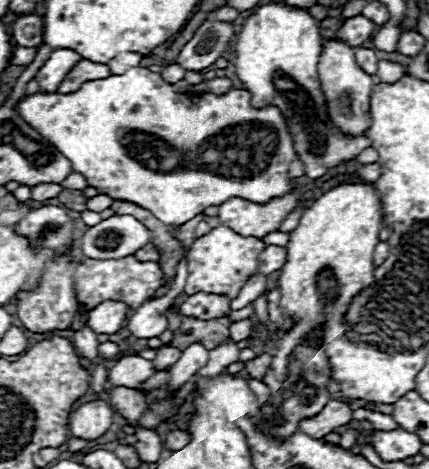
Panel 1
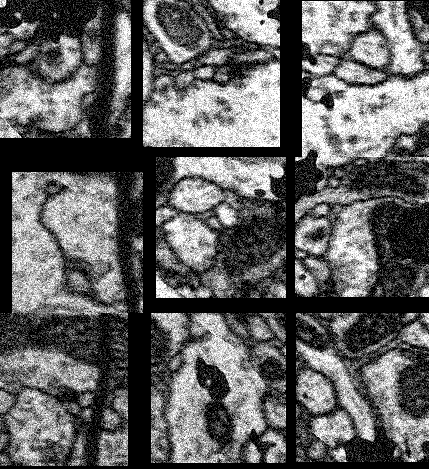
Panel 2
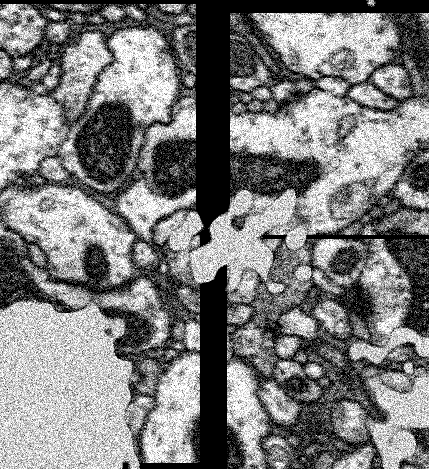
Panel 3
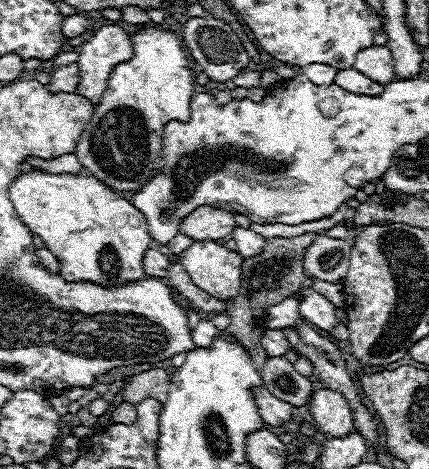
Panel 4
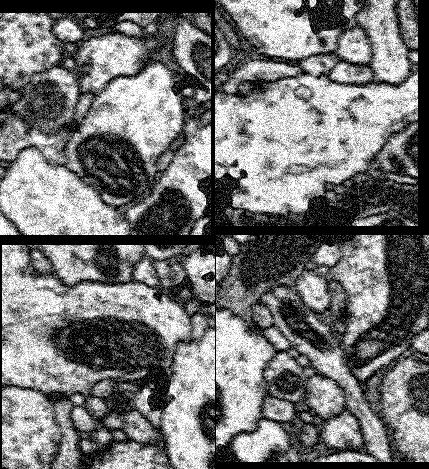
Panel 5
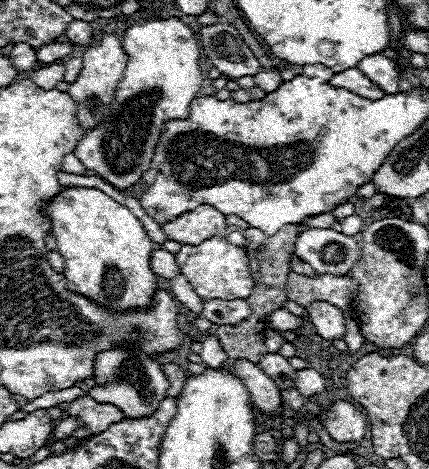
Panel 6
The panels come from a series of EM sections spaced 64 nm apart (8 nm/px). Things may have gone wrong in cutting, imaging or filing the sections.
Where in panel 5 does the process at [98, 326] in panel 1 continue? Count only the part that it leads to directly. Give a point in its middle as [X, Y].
[315, 290]

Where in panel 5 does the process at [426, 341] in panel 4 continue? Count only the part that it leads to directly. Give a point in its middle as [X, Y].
[426, 343]

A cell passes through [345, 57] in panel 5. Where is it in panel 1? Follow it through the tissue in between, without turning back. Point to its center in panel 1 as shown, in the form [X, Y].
[49, 76]

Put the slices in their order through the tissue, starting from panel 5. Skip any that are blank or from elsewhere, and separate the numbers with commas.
5, 2, 4, 3, 6, 1

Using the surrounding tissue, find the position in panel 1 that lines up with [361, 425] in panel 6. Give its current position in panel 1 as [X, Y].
[79, 417]

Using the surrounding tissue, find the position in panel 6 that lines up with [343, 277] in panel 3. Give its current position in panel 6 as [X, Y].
[331, 273]

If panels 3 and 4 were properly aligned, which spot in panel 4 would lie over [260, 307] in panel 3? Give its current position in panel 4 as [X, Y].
[248, 303]

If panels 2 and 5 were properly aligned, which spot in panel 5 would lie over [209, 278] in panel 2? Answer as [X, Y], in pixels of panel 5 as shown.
[227, 296]

